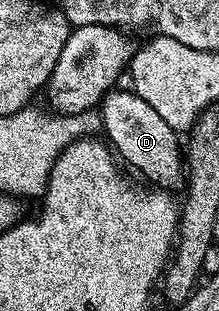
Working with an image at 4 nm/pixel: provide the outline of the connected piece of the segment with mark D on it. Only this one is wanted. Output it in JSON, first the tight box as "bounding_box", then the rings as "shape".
{"bounding_box":[98,90,186,189],"shape":[[[120,90],[109,91],[98,104],[98,119],[102,124],[102,131],[104,127],[103,134],[107,142],[125,164],[128,162],[130,166],[137,167],[146,178],[153,179],[148,181],[164,189],[175,188],[175,183],[179,179],[181,182],[186,171],[178,134],[171,128],[170,123],[164,120],[161,108],[157,104],[148,104],[135,90]]]}

